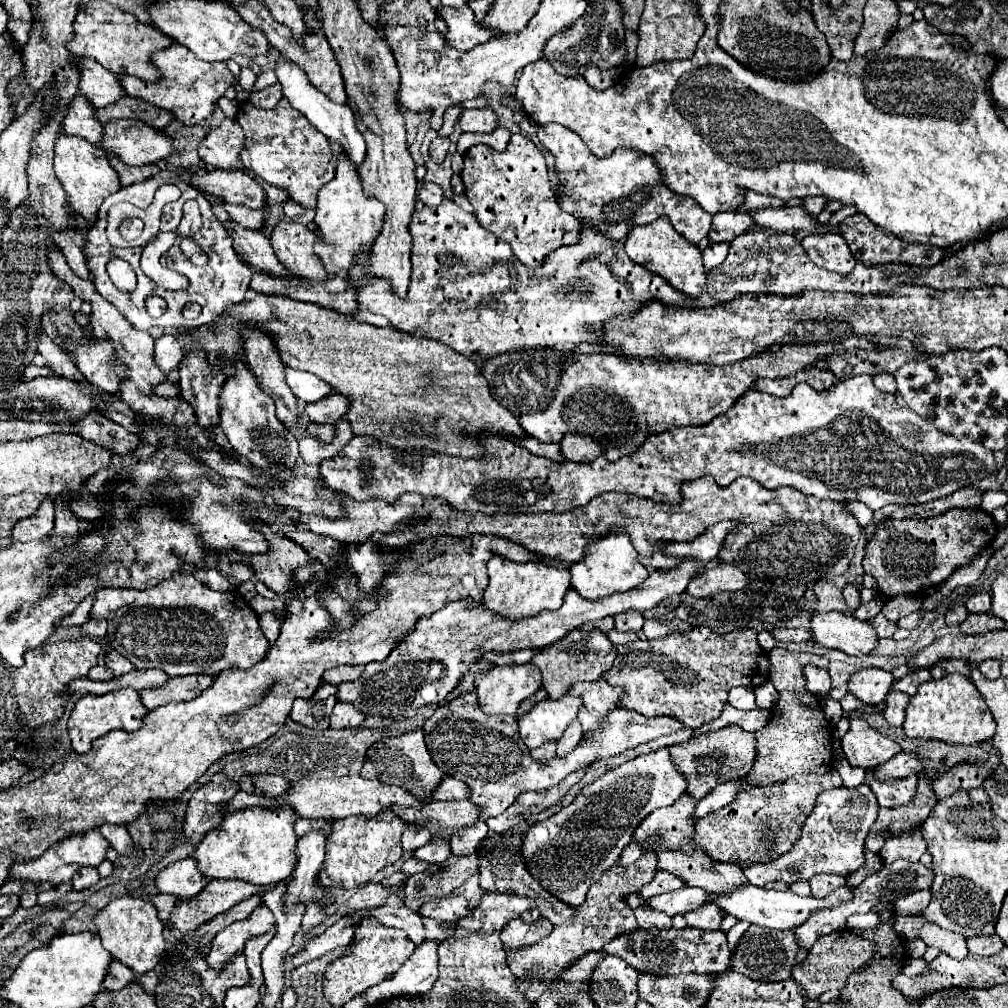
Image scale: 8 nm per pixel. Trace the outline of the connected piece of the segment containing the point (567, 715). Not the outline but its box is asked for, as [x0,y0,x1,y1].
[520,694,580,750]

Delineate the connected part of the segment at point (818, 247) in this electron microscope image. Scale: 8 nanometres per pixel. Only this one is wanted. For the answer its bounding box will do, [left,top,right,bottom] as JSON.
[802,232,856,274]

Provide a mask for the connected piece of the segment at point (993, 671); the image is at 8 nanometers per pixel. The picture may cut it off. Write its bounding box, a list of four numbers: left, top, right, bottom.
[980,660,1000,680]

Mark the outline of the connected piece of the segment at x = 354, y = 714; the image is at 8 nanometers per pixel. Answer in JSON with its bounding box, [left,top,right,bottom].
[330,702,364,730]

